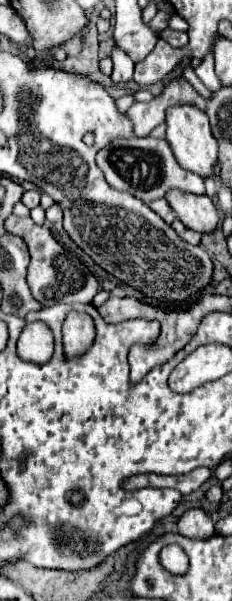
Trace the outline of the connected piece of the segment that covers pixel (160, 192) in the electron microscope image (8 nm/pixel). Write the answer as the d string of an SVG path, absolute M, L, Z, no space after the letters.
M116 138L112 144L104 146L98 152L96 164L104 172L104 178L108 180L108 184L112 184L112 188L130 192L136 198L144 200L146 204L150 204L152 200L164 198L164 194L170 188L178 188L182 192L192 192L192 194L204 194L204 180L200 176L196 176L194 172L188 172L188 170L180 168L178 162L172 160L172 158L162 160L158 156L158 142L166 142L166 140L154 140L154 138L130 138L130 140L126 140L126 138Z

